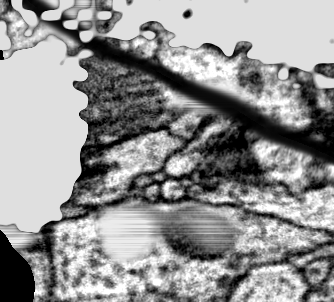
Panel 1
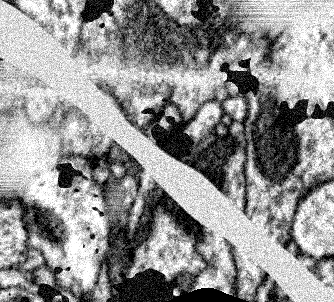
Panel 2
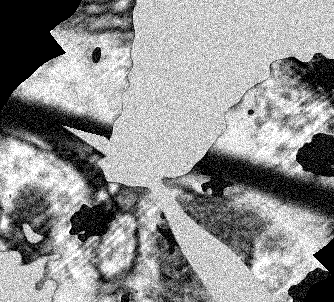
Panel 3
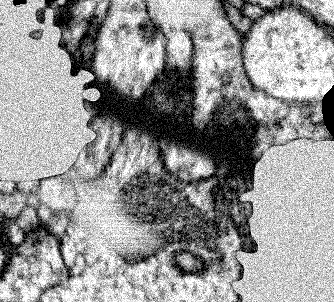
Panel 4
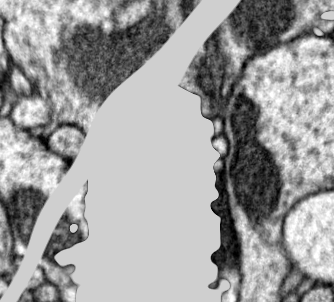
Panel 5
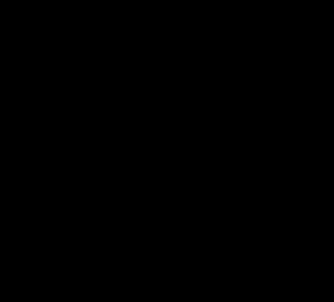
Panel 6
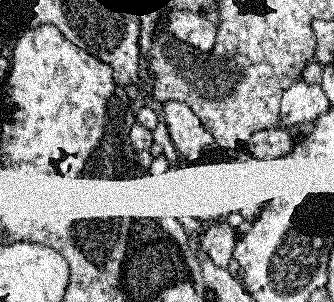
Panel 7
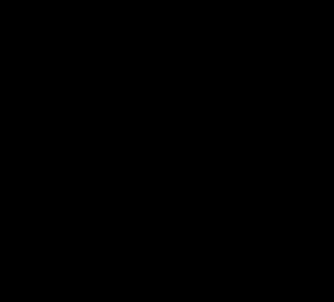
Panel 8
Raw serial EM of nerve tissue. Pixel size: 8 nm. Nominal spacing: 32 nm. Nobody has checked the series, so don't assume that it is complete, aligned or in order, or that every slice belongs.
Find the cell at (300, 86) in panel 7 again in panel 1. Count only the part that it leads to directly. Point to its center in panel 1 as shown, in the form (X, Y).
(145, 45)

